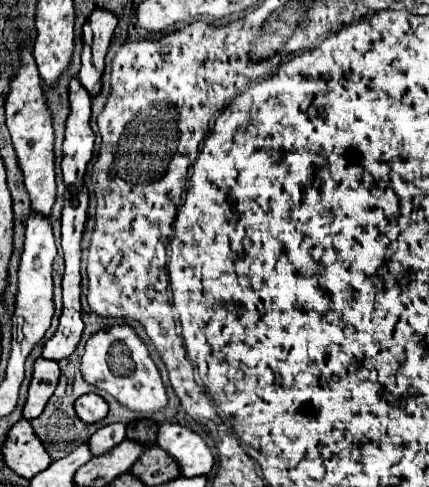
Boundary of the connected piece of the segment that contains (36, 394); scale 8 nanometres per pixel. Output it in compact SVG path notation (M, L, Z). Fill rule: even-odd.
M38 358L34 362L34 378L30 382L28 400L24 406L24 418L26 420L34 420L42 414L46 402L54 394L54 388L58 384L58 376L60 376L58 362L52 362L46 358Z

